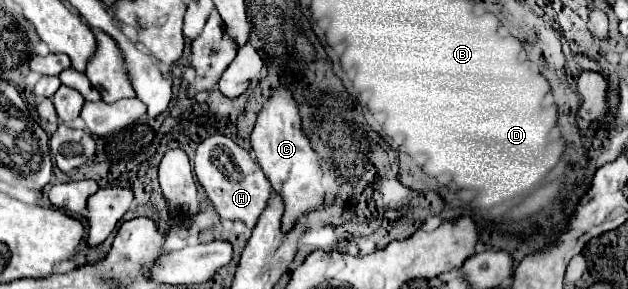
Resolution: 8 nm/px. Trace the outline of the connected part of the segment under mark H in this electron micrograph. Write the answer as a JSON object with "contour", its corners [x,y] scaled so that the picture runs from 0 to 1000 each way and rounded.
{"contour":[[[338,467],[325,481],[309,536],[309,599],[322,654],[328,661],[338,716],[347,730],[357,765],[385,765],[392,785],[404,792],[411,751],[417,744],[427,689],[433,675],[433,647],[414,571],[389,522],[379,495],[373,495],[360,467]]]}

